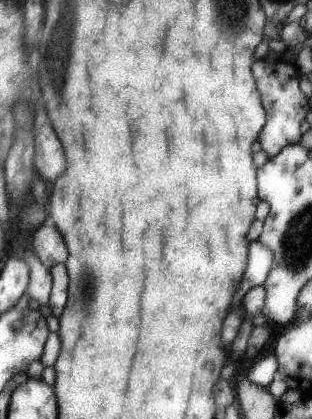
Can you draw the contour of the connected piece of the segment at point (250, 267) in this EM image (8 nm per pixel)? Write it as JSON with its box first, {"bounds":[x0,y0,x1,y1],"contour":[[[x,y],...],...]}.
{"bounds":[231,240,272,305],"contour":[[[259,240],[249,241],[249,252],[246,259],[246,271],[243,272],[243,285],[239,285],[239,293],[235,293],[235,301],[231,305],[241,305],[242,297],[252,287],[263,285],[269,273],[272,253]]]}

